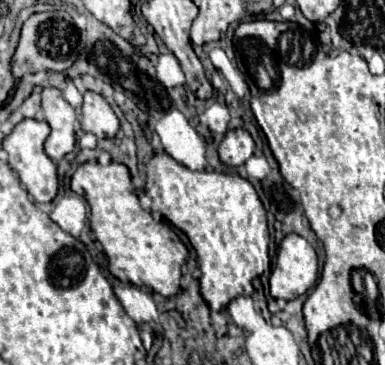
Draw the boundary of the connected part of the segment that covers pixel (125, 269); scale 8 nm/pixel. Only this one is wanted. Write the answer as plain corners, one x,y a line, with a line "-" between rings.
84,162
74,172
70,188
90,204
90,228
104,248
112,276
136,286
146,286
166,298
180,290
180,266
186,258
186,246
168,224
156,224
154,218
140,208
126,166
118,162
106,166

